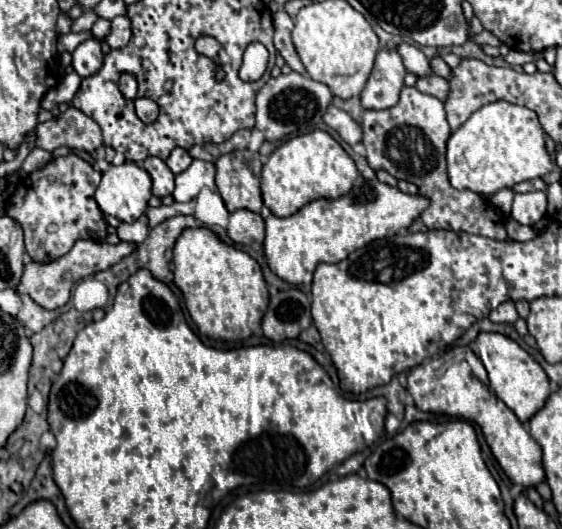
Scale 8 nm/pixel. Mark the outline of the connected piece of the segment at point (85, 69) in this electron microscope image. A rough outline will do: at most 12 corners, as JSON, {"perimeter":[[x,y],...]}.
{"perimeter":[[94,38],[72,54],[72,66],[82,78],[96,74],[104,54]]}

